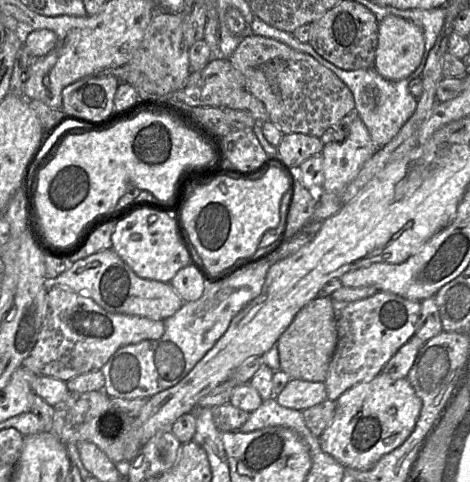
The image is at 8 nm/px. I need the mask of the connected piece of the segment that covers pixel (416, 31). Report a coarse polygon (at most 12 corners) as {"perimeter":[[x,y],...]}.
{"perimeter":[[398,16],[378,22],[374,68],[388,81],[410,76],[423,33]]}

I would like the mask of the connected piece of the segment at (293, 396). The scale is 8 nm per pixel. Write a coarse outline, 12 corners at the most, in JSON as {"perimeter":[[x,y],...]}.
{"perimeter":[[290,379],[280,405],[303,411],[327,399],[321,381]]}

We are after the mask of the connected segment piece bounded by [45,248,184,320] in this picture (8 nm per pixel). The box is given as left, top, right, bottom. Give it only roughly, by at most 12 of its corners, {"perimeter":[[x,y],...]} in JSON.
{"perimeter":[[113,248],[45,281],[108,312],[165,320],[184,304]]}

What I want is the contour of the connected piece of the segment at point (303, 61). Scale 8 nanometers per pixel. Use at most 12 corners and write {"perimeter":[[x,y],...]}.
{"perimeter":[[250,35],[229,61],[283,135],[355,112],[308,54]]}

